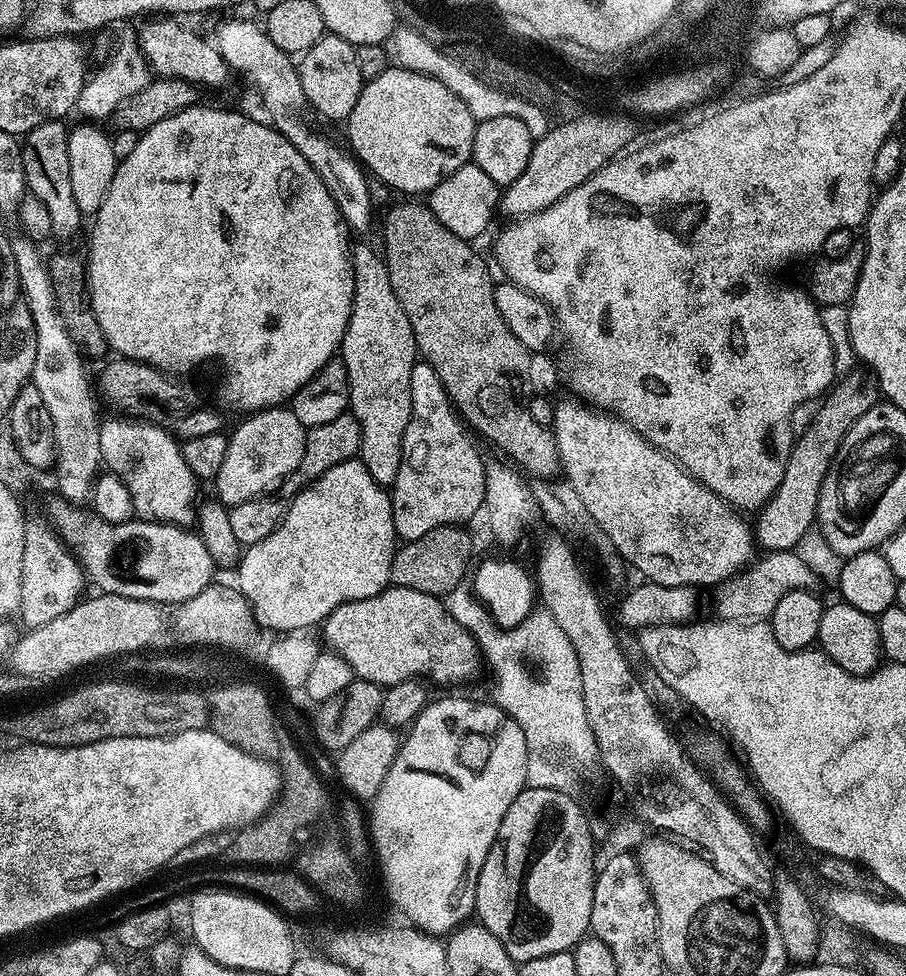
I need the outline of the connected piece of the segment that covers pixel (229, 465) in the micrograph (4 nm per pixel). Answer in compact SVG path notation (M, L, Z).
M291 407L263 408L261 412L245 415L241 420L244 421L228 436L226 459L218 469L214 481L215 499L225 506L250 502L260 496L275 493L275 488L279 489L284 479L302 462L302 454L306 446L306 429L302 426L302 422L298 422L298 418L294 418Z

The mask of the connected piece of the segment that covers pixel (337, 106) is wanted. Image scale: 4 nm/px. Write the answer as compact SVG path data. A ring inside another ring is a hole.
M326 34L299 57L298 71L307 107L312 107L318 115L328 120L347 121L366 83L362 74L358 74L358 58L353 44L340 36Z

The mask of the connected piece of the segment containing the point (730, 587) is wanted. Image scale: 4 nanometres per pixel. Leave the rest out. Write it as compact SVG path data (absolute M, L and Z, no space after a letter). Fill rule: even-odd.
M799 551L768 552L748 565L737 576L719 585L716 608L719 619L737 622L760 622L771 617L774 606L791 592L811 592L817 586L816 572L799 556Z

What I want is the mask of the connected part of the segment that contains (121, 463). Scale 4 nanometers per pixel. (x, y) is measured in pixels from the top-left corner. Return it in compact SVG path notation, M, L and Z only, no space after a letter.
M134 418L105 419L100 426L100 458L103 467L125 483L133 498L133 510L141 520L153 520L156 524L179 524L192 526L196 522L196 475L186 466L186 458L182 458L180 444L176 436L167 427L150 424Z

